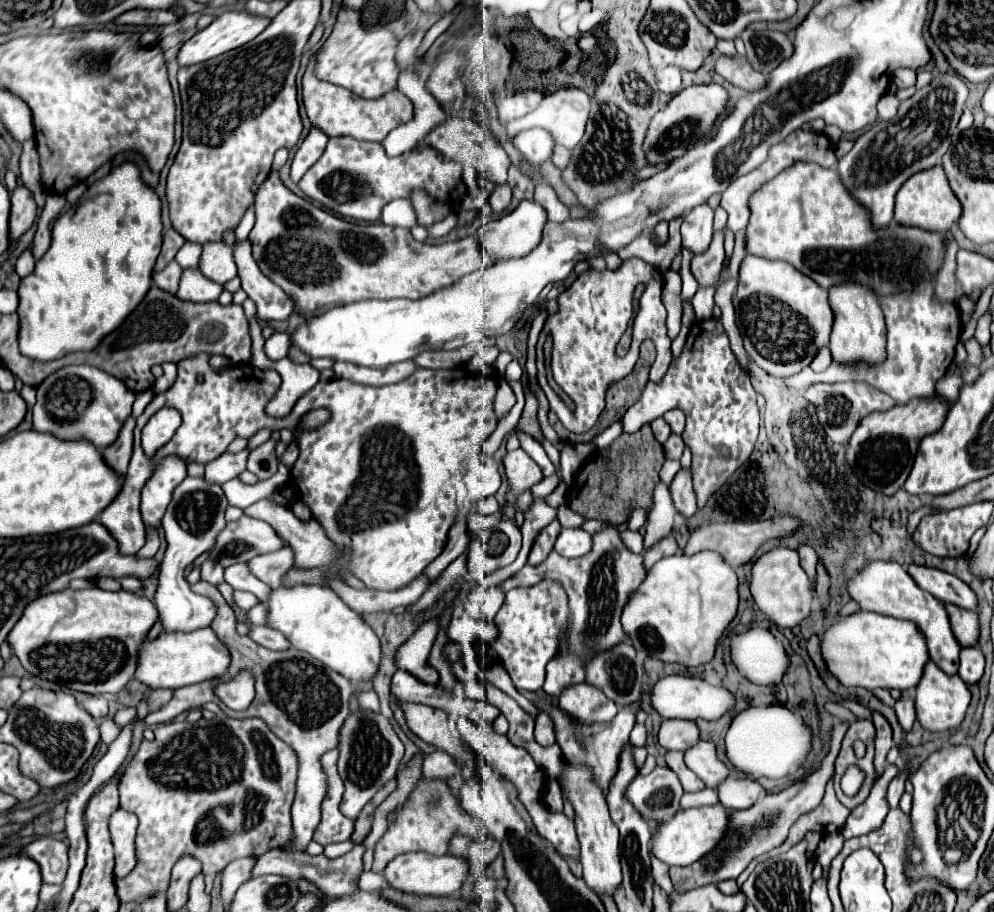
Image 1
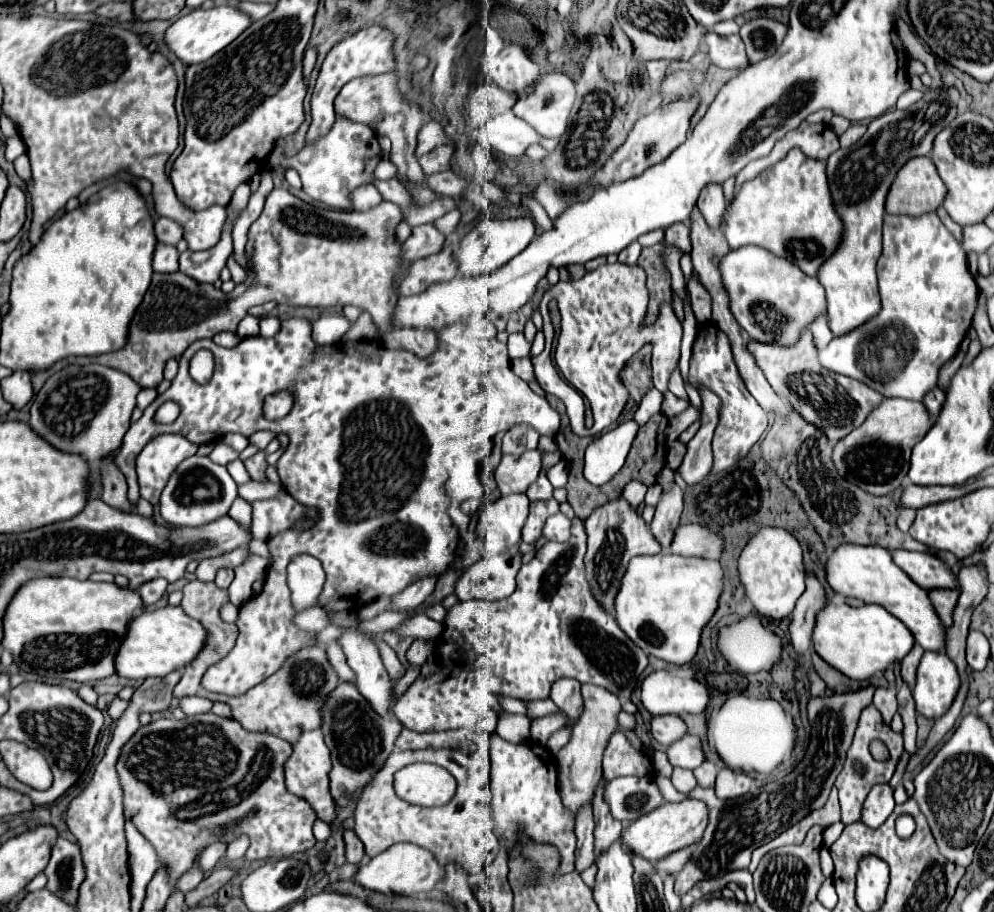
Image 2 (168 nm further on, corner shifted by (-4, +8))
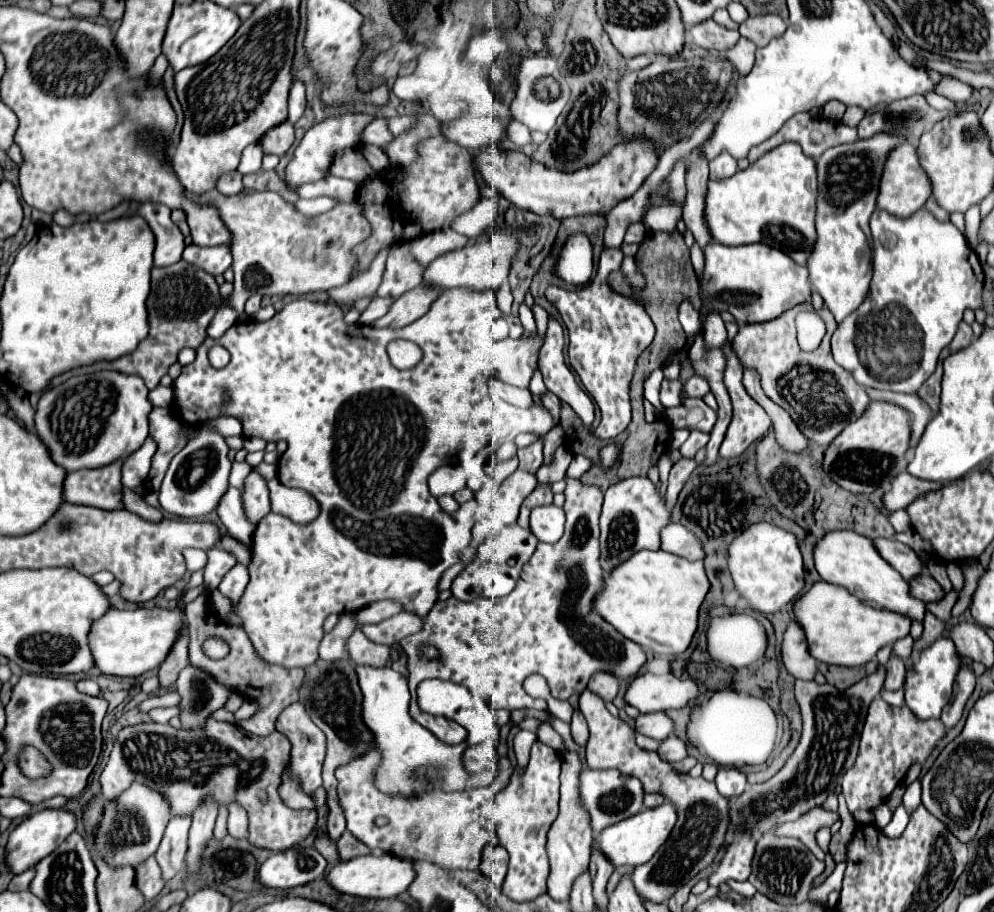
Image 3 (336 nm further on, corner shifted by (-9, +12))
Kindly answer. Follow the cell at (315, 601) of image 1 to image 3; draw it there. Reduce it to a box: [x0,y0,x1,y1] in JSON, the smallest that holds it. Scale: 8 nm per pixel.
[356,665,494,795]

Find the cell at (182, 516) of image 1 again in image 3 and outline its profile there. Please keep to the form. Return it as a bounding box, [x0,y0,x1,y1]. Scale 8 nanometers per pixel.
[160,425,232,519]

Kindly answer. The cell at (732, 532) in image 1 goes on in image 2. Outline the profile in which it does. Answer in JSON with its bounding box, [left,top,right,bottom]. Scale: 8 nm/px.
[671,525,723,559]

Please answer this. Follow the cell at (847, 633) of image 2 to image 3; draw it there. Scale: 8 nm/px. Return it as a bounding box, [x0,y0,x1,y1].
[794,581,910,667]

